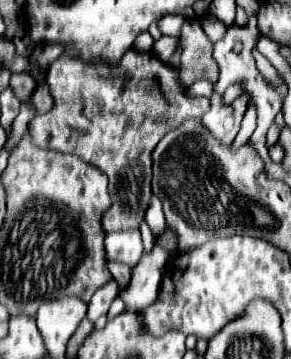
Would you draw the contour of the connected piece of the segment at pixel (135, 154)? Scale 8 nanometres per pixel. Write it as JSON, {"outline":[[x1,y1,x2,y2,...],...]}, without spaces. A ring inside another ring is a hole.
{"outline":[[137,49,125,53,117,71,65,59,65,55,47,69,53,107,49,113,37,115,29,123,31,141,43,149,81,155,81,159,93,163,93,167,109,177,111,207,101,221,105,233,139,229,139,223,145,219,145,211,153,197,153,151,165,133,179,127,179,121,167,121,165,113,203,117,211,107,207,97,189,97,185,85,177,77,165,87,165,75,173,75,165,71,171,71,171,67,159,61,153,51,143,53]]}

